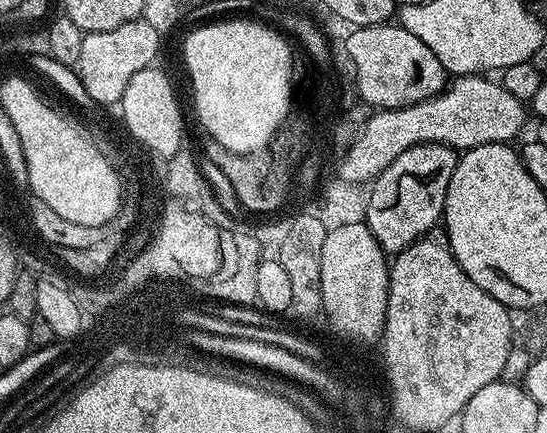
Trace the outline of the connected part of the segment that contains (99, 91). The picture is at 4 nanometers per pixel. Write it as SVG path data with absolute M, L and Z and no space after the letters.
M144 19L121 23L121 27L113 27L113 31L84 33L81 57L77 59L75 67L81 83L88 89L89 99L103 103L106 107L118 106L125 95L125 87L129 87L129 79L133 79L137 71L152 68L156 64L159 41L160 33Z

